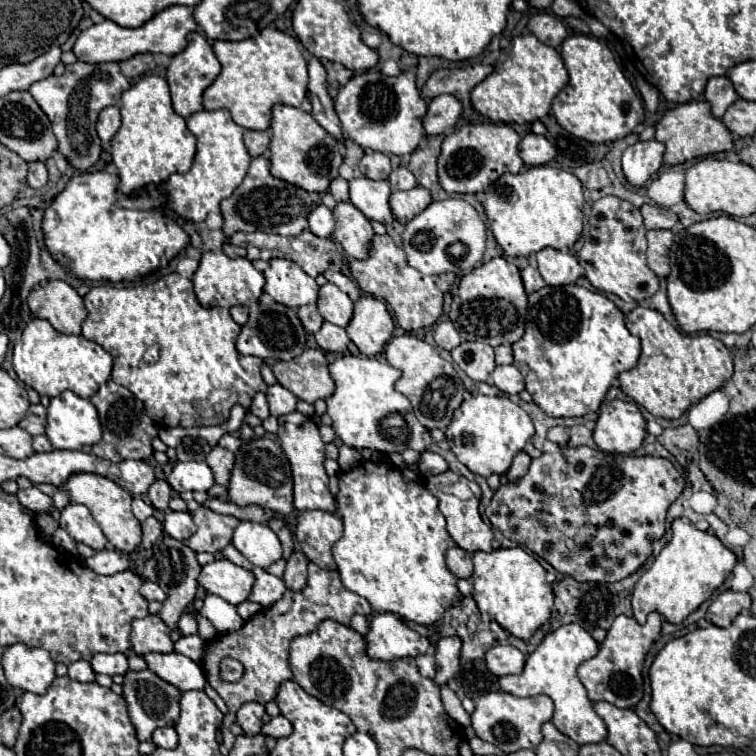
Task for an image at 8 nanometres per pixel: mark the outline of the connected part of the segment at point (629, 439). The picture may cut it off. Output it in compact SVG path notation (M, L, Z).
M611 400L601 406L593 430L593 440L601 450L611 454L629 454L641 446L645 436L645 418L635 402Z

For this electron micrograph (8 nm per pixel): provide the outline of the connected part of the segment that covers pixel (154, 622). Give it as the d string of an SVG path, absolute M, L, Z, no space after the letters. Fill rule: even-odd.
M145 616L133 622L131 648L135 654L145 656L149 652L173 652L173 640L167 634L167 626L159 616Z

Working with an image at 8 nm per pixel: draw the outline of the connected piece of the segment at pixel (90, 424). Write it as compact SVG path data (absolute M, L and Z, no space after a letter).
M71 390L61 392L59 396L51 398L51 404L47 408L45 434L47 434L49 442L53 444L53 448L59 448L59 450L79 450L85 444L91 446L91 444L99 442L101 440L101 424L99 424L95 406L85 398L79 398Z

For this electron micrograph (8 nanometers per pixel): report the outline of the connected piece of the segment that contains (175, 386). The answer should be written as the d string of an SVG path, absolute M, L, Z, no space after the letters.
M177 272L167 274L149 286L95 286L87 292L85 306L89 316L83 322L83 336L97 342L113 356L113 382L127 386L145 404L149 418L157 426L193 428L223 424L229 420L235 404L249 410L253 396L267 390L267 384L259 374L263 360L243 356L235 350L241 326L231 318L229 310L203 308L193 292L193 282Z

